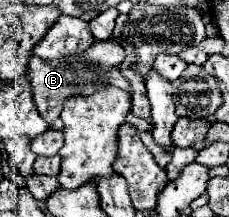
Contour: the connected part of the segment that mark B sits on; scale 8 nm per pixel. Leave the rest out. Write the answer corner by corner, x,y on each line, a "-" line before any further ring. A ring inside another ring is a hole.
96,40
92,48
76,56
64,56
64,60
40,60
38,56
32,56
28,64
28,78
32,82
34,102
38,106
40,116
52,122
54,118
60,116
62,102
68,96
92,96
92,92
110,86
108,72
112,68
118,68
124,58
126,58
124,48
116,40
104,40
104,42

